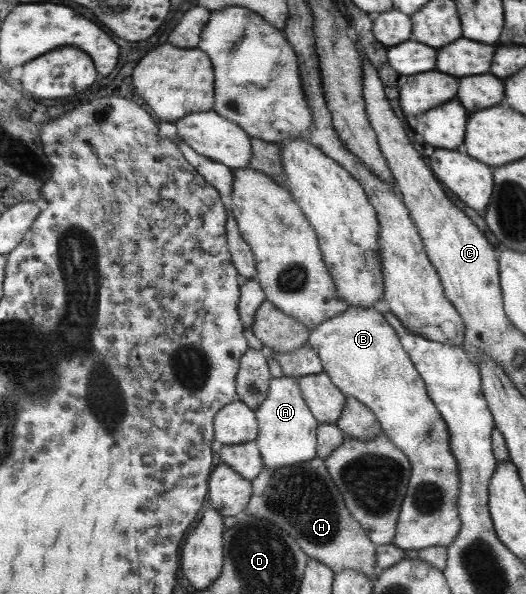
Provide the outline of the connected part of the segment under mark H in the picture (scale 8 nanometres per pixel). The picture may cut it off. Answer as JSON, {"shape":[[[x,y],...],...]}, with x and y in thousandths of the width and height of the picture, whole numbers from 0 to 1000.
{"shape":[[[605,766],[582,778],[532,786],[521,791],[500,790],[489,805],[475,808],[481,818],[481,833],[466,859],[468,865],[504,870],[515,880],[538,889],[546,901],[557,902],[574,919],[587,941],[603,941],[606,948],[618,948],[639,966],[669,958],[686,961],[698,971],[719,971],[728,958],[719,955],[717,919],[696,899],[688,882],[667,867],[652,842],[650,828],[643,825],[635,808],[629,806],[620,774]]]}

